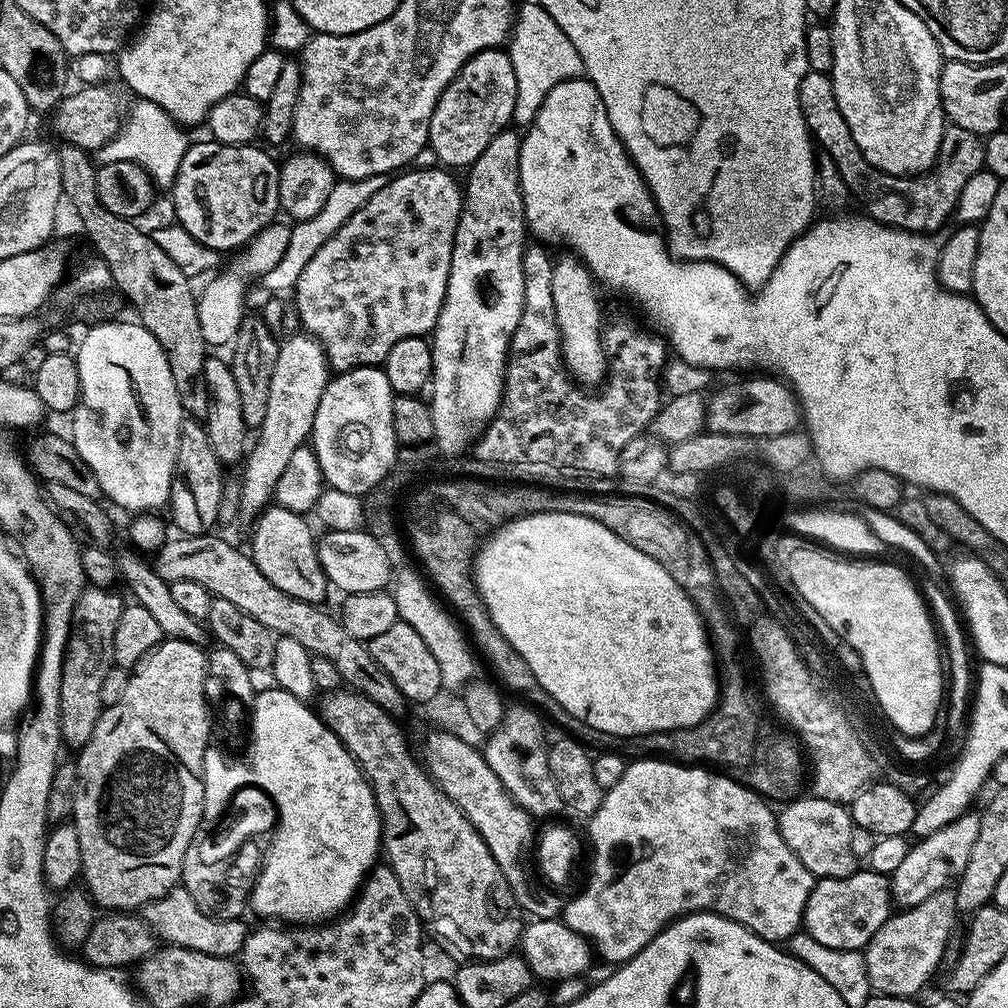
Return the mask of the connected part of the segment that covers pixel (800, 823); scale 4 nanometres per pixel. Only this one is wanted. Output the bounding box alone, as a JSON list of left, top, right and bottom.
[778,794,858,878]

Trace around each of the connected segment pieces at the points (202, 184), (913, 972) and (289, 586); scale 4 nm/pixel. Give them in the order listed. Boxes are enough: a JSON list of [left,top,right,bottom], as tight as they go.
[[170,138,281,254],[863,888,959,999],[252,506,330,605]]

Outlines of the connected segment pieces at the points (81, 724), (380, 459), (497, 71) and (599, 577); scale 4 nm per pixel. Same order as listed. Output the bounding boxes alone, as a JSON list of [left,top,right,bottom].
[[54,586,125,750],[310,366,398,497],[428,48,515,170],[474,512,722,736]]

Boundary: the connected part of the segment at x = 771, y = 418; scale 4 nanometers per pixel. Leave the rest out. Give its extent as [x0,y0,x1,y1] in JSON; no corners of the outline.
[707,374,802,438]

